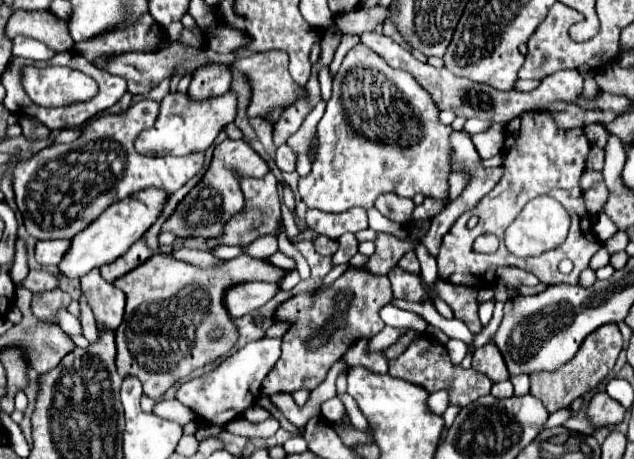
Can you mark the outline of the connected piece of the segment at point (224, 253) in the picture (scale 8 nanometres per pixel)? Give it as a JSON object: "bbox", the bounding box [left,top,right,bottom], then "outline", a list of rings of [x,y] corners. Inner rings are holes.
{"bbox":[210,245,242,259],"outline":[[[220,245],[220,247],[210,249],[210,253],[212,253],[214,257],[220,257],[220,259],[230,259],[230,257],[242,255],[242,249],[240,249],[240,247],[224,247],[224,245]]]}

